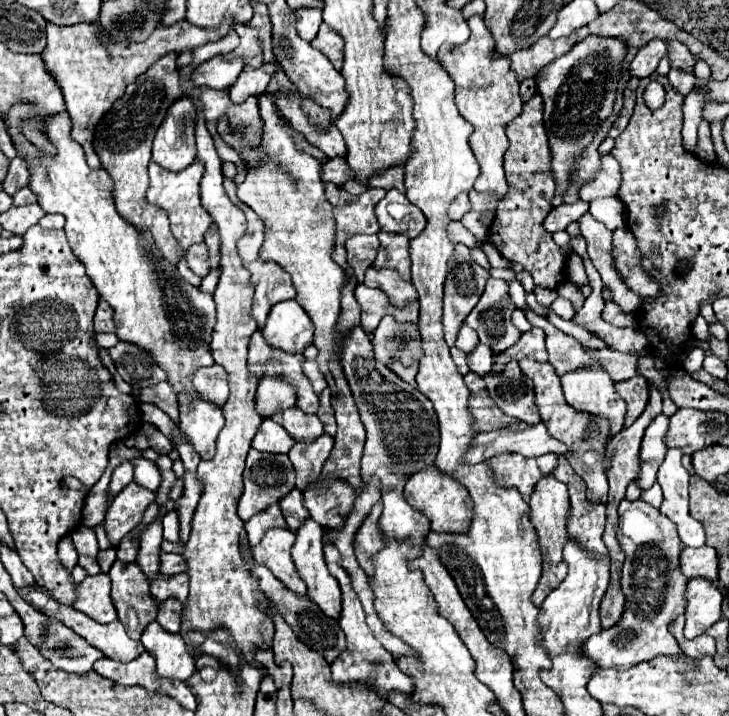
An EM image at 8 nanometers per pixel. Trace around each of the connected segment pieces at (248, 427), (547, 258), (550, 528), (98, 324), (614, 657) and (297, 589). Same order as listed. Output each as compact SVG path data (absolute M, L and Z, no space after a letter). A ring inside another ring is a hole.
M198 110L198 122L196 122L196 158L204 162L206 172L200 182L200 194L202 194L202 206L210 212L214 224L218 226L220 238L222 238L222 276L214 292L214 302L218 310L218 322L216 330L212 334L212 354L216 364L220 364L228 374L228 386L230 396L226 404L222 406L224 412L224 428L218 434L216 440L216 454L212 460L202 460L198 464L196 478L202 484L202 496L196 506L194 518L192 518L192 534L190 540L184 546L184 562L186 562L186 574L190 578L190 592L188 602L182 610L182 626L188 626L192 630L200 632L212 632L218 626L230 630L236 648L230 648L228 644L206 640L204 646L200 646L200 652L210 654L224 662L232 672L238 670L240 656L246 662L254 660L254 654L258 648L266 648L272 643L274 636L274 623L270 616L260 612L256 608L256 602L264 598L258 592L258 578L254 578L250 570L250 562L246 560L240 544L246 542L246 530L244 522L236 514L236 504L242 494L242 472L244 472L244 460L250 450L250 442L254 434L258 432L258 426L262 424L262 418L258 416L254 408L254 394L258 380L248 374L246 366L246 354L248 354L248 342L250 336L256 332L256 320L248 314L252 306L252 286L248 286L250 272L242 266L242 260L236 252L236 242L242 238L246 230L246 218L240 208L236 208L224 188L222 188L222 160L216 154L212 136L204 124L204 114Z
M536 92L526 104L522 114L516 118L516 122L508 122L506 136L510 140L510 146L504 154L504 172L508 182L508 192L498 202L496 218L490 226L488 240L494 244L494 248L512 262L518 262L528 270L534 278L536 286L554 290L564 278L564 264L566 258L560 254L560 248L554 244L552 236L544 230L542 222L552 210L550 200L554 198L556 184L552 180L550 170L550 150L548 150L548 138L542 124L542 96Z
M544 476L538 484L536 484L536 490L530 498L530 518L532 518L532 524L536 528L536 534L538 534L538 544L540 544L540 550L542 550L542 562L544 562L544 568L542 568L542 576L540 576L540 582L532 594L532 602L536 606L540 606L544 602L544 598L548 596L548 592L552 592L556 586L560 586L560 582L566 578L566 572L568 572L568 566L562 558L562 550L564 550L564 544L568 542L568 532L566 532L566 524L568 524L568 518L570 518L570 500L568 500L568 490L562 482L556 482L554 476Z
M100 300L100 304L98 304L96 316L94 316L94 330L96 332L114 332L116 330L116 324L112 318L112 308L104 300Z
M622 500L618 508L618 534L620 538L632 538L634 542L620 542L620 548L626 556L622 568L622 592L626 596L626 610L620 624L602 634L594 634L582 648L584 656L594 660L600 668L626 670L654 656L678 656L682 650L668 632L668 624L684 612L686 584L688 580L680 574L680 550L682 542L678 538L676 526L660 514L658 508L636 500Z
M272 528L266 532L262 542L252 550L254 560L266 566L290 592L304 596L306 586L296 574L296 566L290 558L290 548L294 546L294 532L284 528Z

